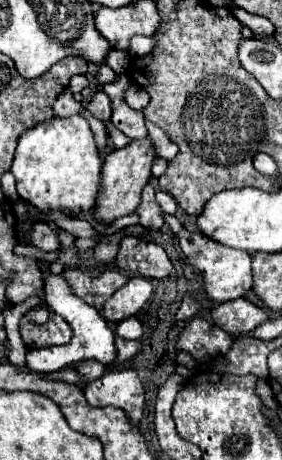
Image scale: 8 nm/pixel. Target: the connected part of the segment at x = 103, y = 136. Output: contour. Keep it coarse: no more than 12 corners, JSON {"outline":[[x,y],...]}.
{"outline":[[84,114],[94,132],[96,146],[102,150],[108,146],[106,124]]}

